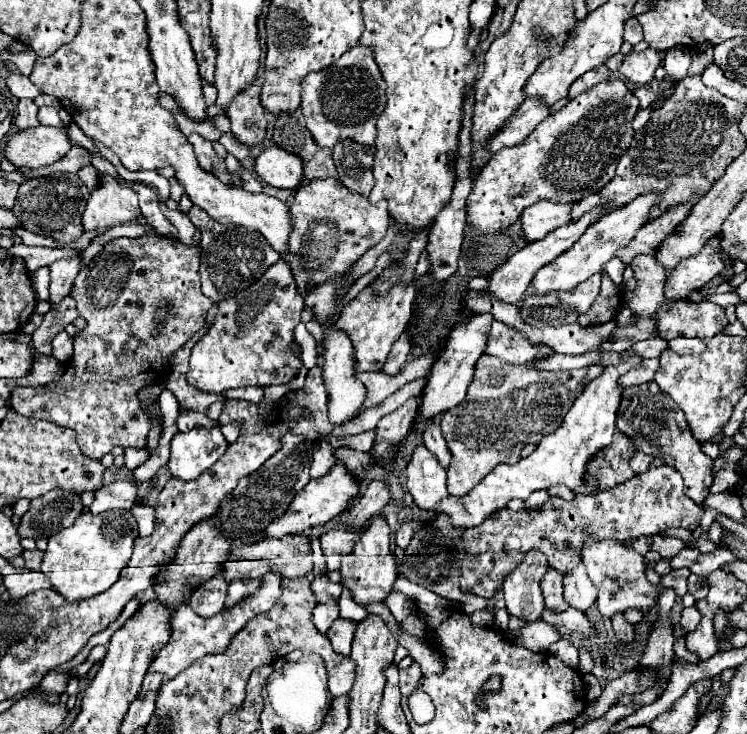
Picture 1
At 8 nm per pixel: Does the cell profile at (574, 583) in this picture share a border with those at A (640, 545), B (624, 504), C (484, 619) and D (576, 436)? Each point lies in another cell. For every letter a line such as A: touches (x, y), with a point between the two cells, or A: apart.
A: apart
B: touches (572, 568)
C: apart
D: apart

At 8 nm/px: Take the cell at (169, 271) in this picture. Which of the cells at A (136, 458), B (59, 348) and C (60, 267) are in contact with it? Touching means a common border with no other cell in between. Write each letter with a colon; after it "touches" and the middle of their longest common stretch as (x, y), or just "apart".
A: touches (136, 447)
B: touches (73, 350)
C: touches (74, 282)

